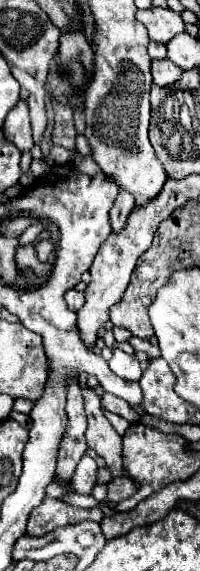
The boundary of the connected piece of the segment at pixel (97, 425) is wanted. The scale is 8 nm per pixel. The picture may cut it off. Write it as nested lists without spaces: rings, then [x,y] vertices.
[[[93,389],[83,391],[85,397],[85,413],[89,427],[85,431],[87,447],[97,451],[99,457],[105,459],[107,469],[113,477],[123,475],[123,437],[111,427],[107,417],[103,415],[101,401]]]

